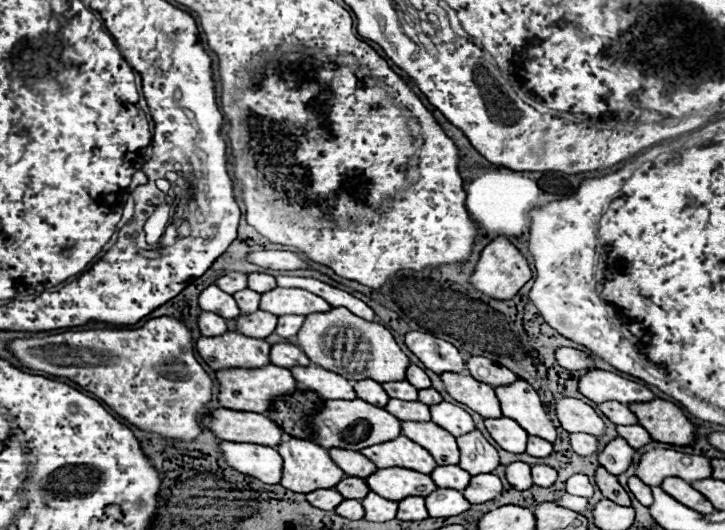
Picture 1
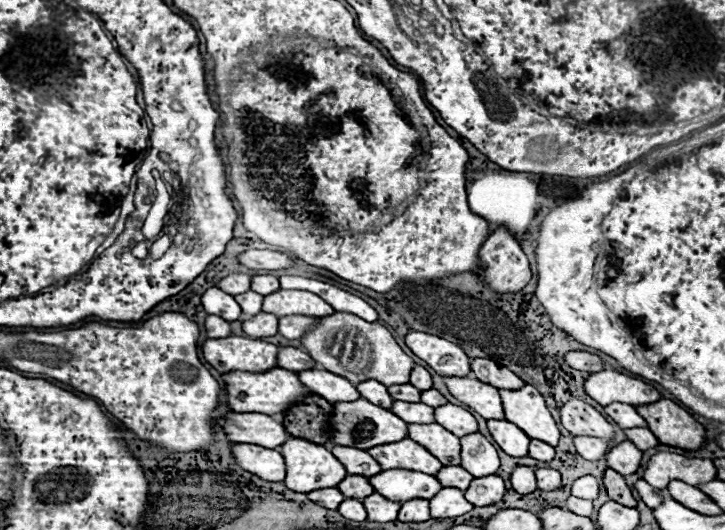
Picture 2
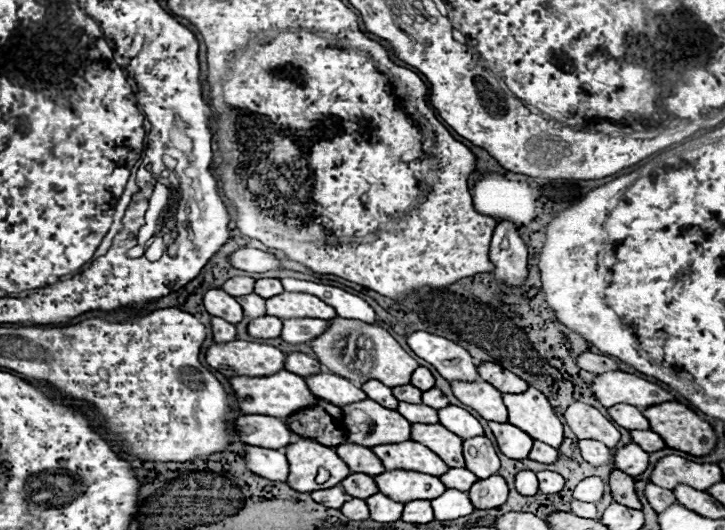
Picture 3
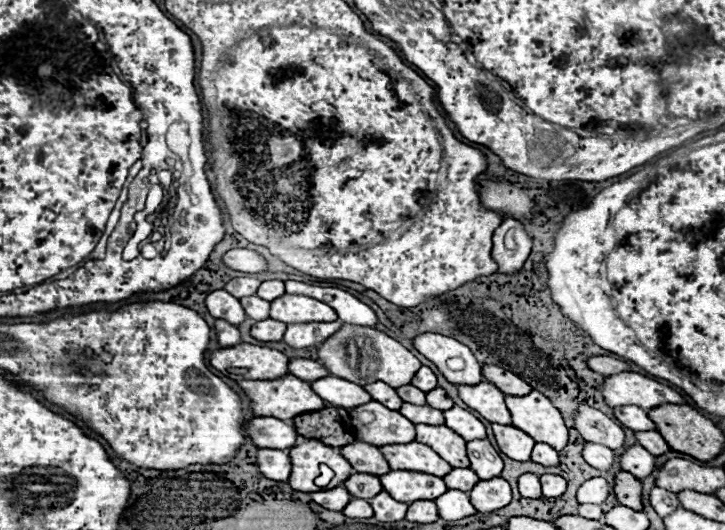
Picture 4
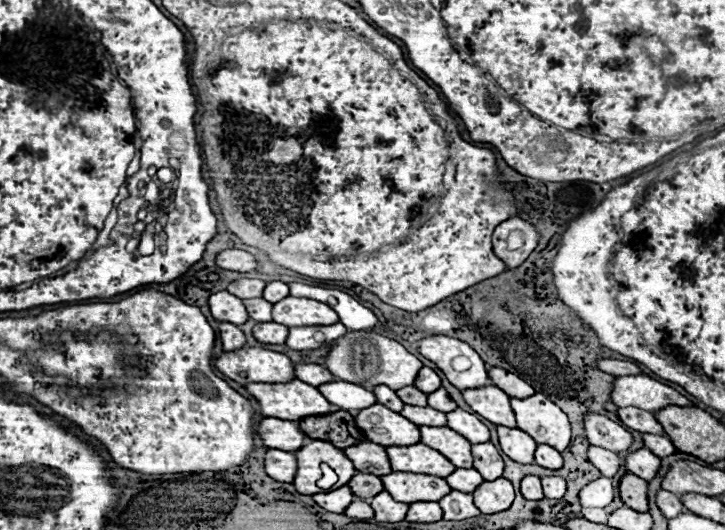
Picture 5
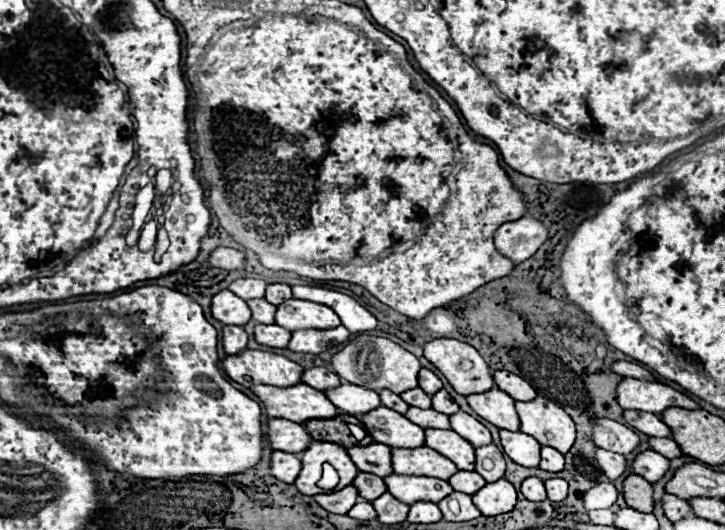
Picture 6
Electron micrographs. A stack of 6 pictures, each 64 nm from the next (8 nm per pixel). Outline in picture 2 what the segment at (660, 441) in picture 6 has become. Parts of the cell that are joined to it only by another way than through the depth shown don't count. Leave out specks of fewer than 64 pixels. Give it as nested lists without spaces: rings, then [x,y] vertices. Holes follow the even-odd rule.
[[[626,428],[624,432],[626,432],[628,440],[634,442],[640,450],[650,450],[650,448],[654,448],[654,446],[660,444],[658,438],[648,428]]]

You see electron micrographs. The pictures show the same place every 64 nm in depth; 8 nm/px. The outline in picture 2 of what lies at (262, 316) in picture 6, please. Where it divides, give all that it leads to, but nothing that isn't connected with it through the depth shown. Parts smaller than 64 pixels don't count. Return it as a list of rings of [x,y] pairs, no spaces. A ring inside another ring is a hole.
[[[246,292],[246,294],[238,294],[238,296],[234,296],[236,300],[238,300],[238,304],[242,306],[242,312],[246,314],[246,316],[256,316],[258,312],[262,312],[262,296],[260,294],[256,294],[256,292]]]

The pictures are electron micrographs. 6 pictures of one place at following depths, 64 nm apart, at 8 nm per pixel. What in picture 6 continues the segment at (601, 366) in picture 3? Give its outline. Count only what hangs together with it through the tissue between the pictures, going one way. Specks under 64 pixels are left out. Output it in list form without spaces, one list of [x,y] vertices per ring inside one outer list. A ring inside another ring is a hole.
[[[614,362],[612,364],[612,372],[622,374],[626,378],[638,378],[638,380],[650,380],[650,382],[654,382],[654,376],[646,368],[638,366],[638,364],[630,364],[630,362]]]

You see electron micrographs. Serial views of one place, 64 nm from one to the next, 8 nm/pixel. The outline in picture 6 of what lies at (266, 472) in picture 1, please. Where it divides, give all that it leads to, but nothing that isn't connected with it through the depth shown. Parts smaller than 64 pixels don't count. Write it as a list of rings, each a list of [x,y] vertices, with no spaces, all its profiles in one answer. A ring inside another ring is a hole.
[[[274,450],[274,454],[272,454],[272,474],[278,480],[294,484],[294,480],[298,478],[300,468],[302,468],[302,462],[300,462],[300,456],[298,454]]]

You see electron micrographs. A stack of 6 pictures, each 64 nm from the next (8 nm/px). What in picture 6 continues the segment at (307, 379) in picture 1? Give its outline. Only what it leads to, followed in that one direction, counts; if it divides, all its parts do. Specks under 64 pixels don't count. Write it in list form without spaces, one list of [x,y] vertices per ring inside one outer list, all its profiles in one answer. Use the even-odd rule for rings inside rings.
[[[342,384],[334,390],[326,390],[324,394],[332,404],[336,404],[336,408],[340,408],[342,412],[350,412],[352,416],[362,416],[362,412],[370,412],[370,408],[378,408],[378,404],[382,404],[380,396],[374,390],[354,384]]]

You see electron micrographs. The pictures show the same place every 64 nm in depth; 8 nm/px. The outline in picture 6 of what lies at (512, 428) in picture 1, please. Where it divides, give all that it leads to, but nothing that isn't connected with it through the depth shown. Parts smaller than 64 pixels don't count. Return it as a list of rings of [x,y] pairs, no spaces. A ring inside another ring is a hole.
[[[500,430],[500,440],[504,446],[504,452],[520,466],[524,468],[538,468],[538,452],[540,444],[524,434],[524,432],[510,432],[510,430]]]

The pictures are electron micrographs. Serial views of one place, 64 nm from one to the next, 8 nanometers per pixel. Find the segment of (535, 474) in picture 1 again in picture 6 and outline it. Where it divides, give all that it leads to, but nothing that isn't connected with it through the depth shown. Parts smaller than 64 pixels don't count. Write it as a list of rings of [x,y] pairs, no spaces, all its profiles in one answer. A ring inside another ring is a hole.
[[[560,478],[546,480],[544,486],[546,486],[546,492],[548,492],[548,500],[552,500],[552,502],[566,500],[566,496],[568,496],[568,482],[566,480],[560,480]]]

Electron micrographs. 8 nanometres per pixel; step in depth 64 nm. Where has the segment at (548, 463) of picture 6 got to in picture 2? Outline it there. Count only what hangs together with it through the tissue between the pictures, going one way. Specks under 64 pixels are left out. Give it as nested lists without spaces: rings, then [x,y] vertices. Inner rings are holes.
[[[532,440],[530,442],[530,452],[528,452],[530,458],[534,460],[542,460],[542,462],[550,462],[554,460],[554,448],[548,446],[546,442],[540,442],[540,440]]]

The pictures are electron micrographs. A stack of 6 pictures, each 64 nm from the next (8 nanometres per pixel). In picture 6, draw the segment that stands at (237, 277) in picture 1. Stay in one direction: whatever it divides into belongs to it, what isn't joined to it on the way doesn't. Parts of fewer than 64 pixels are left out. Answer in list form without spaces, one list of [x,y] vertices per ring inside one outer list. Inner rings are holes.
[[[240,278],[240,280],[234,280],[228,286],[228,290],[232,290],[236,296],[240,296],[244,300],[254,300],[254,298],[264,298],[266,286],[268,284],[258,278]]]

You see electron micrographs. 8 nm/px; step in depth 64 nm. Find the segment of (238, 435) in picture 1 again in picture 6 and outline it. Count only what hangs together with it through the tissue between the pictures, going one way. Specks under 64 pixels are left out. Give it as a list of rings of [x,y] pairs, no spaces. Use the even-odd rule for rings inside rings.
[[[274,418],[270,422],[274,424],[268,424],[268,438],[274,450],[304,452],[306,444],[310,444],[312,440],[310,434],[306,432],[306,426],[300,426],[286,418]]]

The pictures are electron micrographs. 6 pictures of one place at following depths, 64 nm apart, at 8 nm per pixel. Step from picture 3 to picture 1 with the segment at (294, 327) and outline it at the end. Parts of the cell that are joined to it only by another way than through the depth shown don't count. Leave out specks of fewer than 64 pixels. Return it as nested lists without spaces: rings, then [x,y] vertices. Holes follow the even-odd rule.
[[[278,316],[278,326],[276,326],[276,334],[282,338],[290,338],[296,336],[298,330],[302,328],[304,318],[302,316]]]

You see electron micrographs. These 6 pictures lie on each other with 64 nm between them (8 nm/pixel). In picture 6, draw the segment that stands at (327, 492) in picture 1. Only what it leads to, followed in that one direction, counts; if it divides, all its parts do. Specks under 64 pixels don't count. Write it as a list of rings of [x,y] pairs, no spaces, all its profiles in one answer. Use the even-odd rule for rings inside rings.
[[[346,486],[338,492],[330,492],[330,494],[318,494],[314,496],[314,500],[326,508],[328,512],[342,512],[342,514],[348,514],[348,510],[356,504],[356,498],[358,498],[358,492],[354,486]]]

